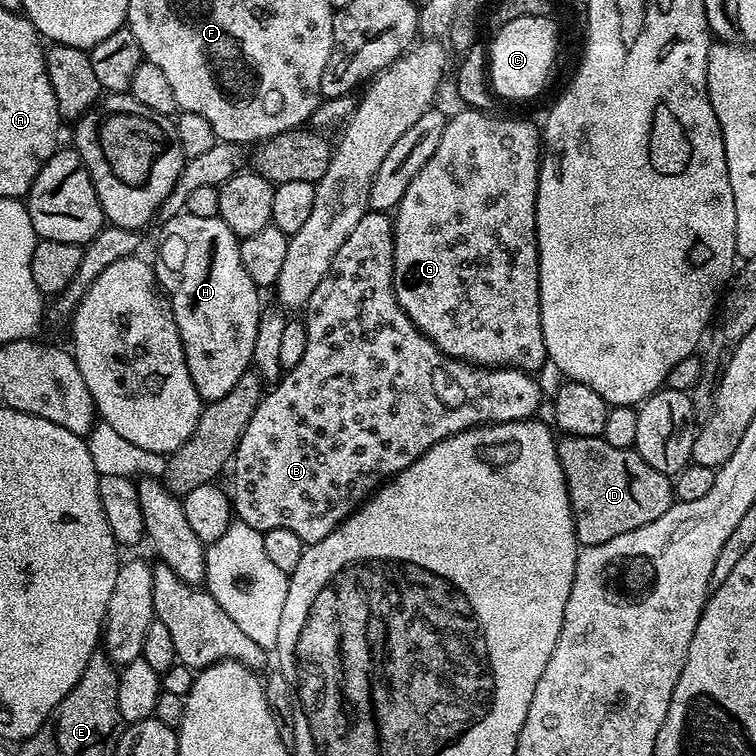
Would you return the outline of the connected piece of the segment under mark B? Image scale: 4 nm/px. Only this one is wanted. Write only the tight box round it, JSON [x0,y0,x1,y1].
[230,211,540,545]

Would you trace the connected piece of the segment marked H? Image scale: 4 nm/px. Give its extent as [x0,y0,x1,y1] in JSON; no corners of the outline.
[154,211,262,402]

